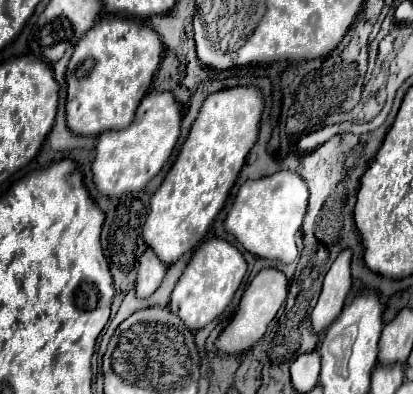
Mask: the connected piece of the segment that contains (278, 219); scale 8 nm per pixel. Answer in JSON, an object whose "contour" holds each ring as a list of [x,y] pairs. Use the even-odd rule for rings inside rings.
{"contour":[[[278,171],[270,177],[246,181],[224,219],[224,229],[240,241],[240,245],[252,255],[292,263],[298,257],[298,249],[294,243],[296,233],[300,231],[304,213],[308,205],[308,187],[292,171]]]}

